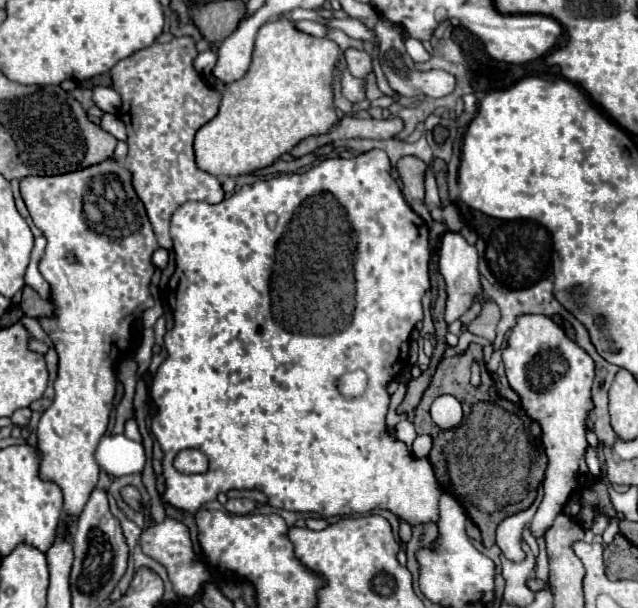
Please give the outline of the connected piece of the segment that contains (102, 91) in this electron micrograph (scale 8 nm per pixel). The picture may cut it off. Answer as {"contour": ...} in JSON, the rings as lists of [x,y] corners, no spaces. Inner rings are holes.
{"contour":[[[96,86],[92,92],[94,92],[92,100],[102,112],[110,112],[110,114],[118,112],[118,108],[120,108],[120,94],[116,90],[106,88],[106,86]]]}

